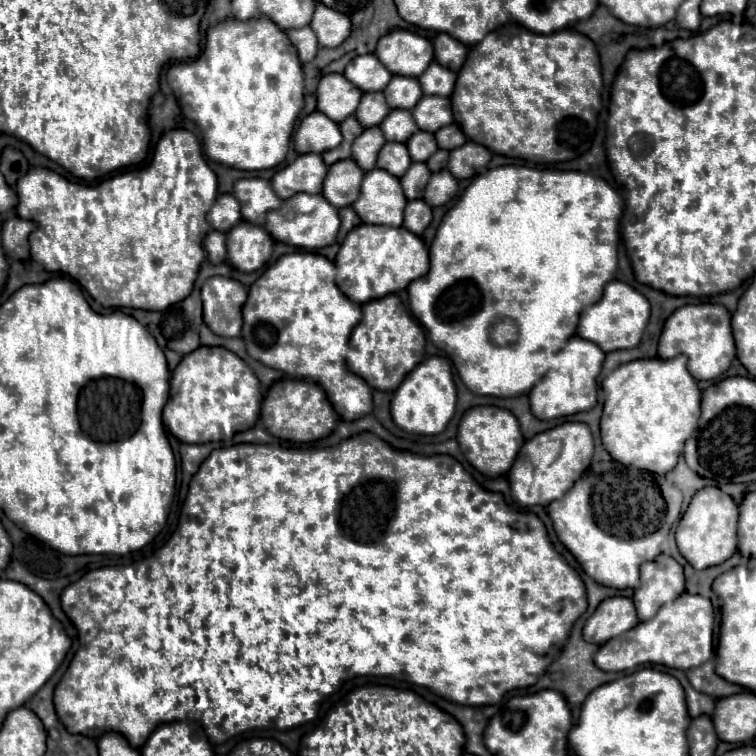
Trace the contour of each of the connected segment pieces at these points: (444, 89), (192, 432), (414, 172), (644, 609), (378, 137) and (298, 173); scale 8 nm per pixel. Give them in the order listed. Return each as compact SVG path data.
M436 60L426 68L424 74L418 76L420 86L424 88L424 94L430 96L450 96L454 82L456 82L456 72L450 68L444 68Z
M200 346L176 366L170 380L170 402L166 402L162 418L166 428L182 442L220 442L252 428L258 420L260 402L260 382L242 358L220 346Z
M414 162L408 172L400 178L400 184L404 188L404 194L408 196L408 200L416 200L422 198L426 182L430 178L430 170L424 162Z
M666 554L640 566L640 586L634 592L634 604L640 620L650 620L660 606L672 602L684 592L684 570Z
M366 128L352 144L352 158L360 164L360 168L364 168L364 172L368 172L368 168L376 166L376 156L380 152L380 148L384 146L384 134L380 132L380 128Z
M300 154L292 164L278 170L272 178L276 196L286 200L296 192L322 192L322 182L328 172L320 154Z

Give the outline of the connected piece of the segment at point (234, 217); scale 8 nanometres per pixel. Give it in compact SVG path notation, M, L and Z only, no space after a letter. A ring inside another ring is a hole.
M220 194L216 204L208 212L208 222L220 232L228 232L234 224L240 222L240 204L232 194Z

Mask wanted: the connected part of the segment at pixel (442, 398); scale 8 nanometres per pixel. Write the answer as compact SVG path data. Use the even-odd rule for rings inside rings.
M430 356L422 364L418 364L406 376L404 384L400 384L400 388L394 392L390 410L394 422L406 432L440 434L456 410L456 386L448 360L440 356Z

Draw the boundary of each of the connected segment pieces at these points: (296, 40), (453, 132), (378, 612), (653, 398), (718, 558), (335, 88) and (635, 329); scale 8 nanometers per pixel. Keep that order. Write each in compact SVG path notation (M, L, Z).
M304 26L304 28L286 30L286 32L288 32L288 38L292 40L292 44L296 44L300 60L310 62L318 52L318 40L316 40L314 30L310 26Z
M448 124L448 126L440 128L438 132L434 132L434 136L436 136L438 148L444 148L444 150L458 148L460 144L466 142L466 136L464 136L464 132L458 128L458 124Z
M362 432L356 434L352 438L342 440L336 446L328 446L328 448L282 448L282 446L272 446L272 444L236 444L230 448L220 448L214 450L198 468L198 472L192 476L190 480L188 496L184 500L182 512L180 512L180 522L178 528L174 530L174 534L170 536L170 540L150 556L139 562L128 566L106 566L92 570L88 574L84 574L78 582L70 584L68 588L64 588L62 592L62 608L64 612L70 616L70 620L74 622L74 626L78 628L78 652L74 654L68 670L64 672L62 680L58 682L56 690L54 690L54 706L58 712L58 718L64 722L64 726L70 732L76 734L84 734L84 736L92 736L98 738L100 734L114 730L120 732L122 736L128 738L128 742L134 748L140 748L144 744L144 740L152 734L152 730L158 724L166 724L172 720L200 720L206 736L210 742L220 744L236 734L254 730L254 728L266 728L268 724L276 724L278 730L288 730L294 726L300 726L304 722L314 720L316 712L318 712L318 704L324 696L330 696L340 682L350 680L354 676L402 676L408 682L418 686L424 686L434 690L436 694L444 696L450 702L456 704L464 704L464 706L486 706L486 704L496 704L500 702L500 698L516 688L526 688L532 686L538 676L542 676L542 672L548 668L548 664L556 658L556 650L560 652L560 648L564 646L572 624L586 612L588 608L588 600L586 600L586 588L582 578L578 576L578 572L554 550L554 546L548 540L546 528L542 524L542 520L526 510L514 510L506 504L504 496L500 492L488 492L482 486L478 486L474 482L474 478L448 454L434 454L434 456L420 456L420 454L412 454L406 450L394 450L390 444L386 444L384 440L380 440L376 434L370 432Z
M684 354L662 360L642 358L620 364L602 382L604 412L600 418L602 444L610 456L646 472L670 472L700 418L700 388L686 368Z
M714 486L700 488L694 494L676 530L676 542L682 556L696 570L722 564L736 552L736 522L738 522L738 506L728 494L724 494L720 488Z
M324 74L318 84L318 110L330 120L340 122L344 116L352 116L360 102L360 88L356 88L344 74Z
M612 280L606 284L604 288L604 296L598 304L588 306L582 316L580 316L580 324L578 324L578 334L586 340L592 340L594 344L598 344L604 352L612 352L612 350L622 350L622 348L634 348L648 324L650 318L650 304L644 298L644 294L640 294L638 290L634 290L630 284L620 282L620 280Z

